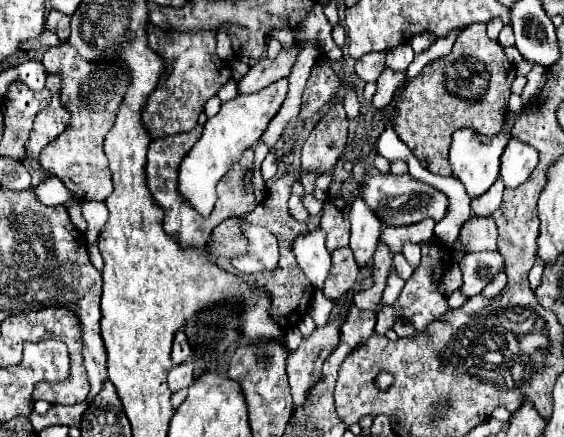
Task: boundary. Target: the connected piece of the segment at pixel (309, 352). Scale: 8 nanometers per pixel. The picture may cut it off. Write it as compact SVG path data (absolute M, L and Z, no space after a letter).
M341 319L329 321L325 327L317 327L309 337L305 337L297 351L287 357L287 375L293 395L293 405L301 407L307 399L307 389L311 389L321 379L321 367L331 349L339 341Z

